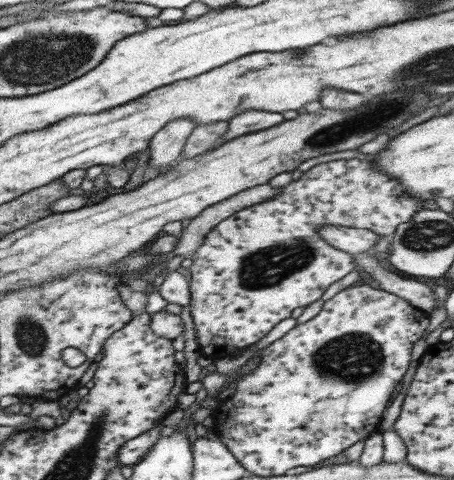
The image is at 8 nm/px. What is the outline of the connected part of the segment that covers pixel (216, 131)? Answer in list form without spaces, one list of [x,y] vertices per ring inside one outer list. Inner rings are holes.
[[[227,121],[197,125],[188,138],[182,158],[193,159],[215,149],[215,143],[227,132]]]

